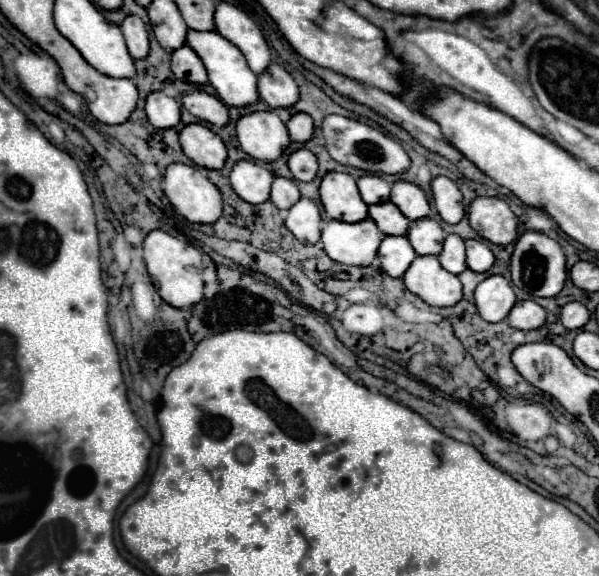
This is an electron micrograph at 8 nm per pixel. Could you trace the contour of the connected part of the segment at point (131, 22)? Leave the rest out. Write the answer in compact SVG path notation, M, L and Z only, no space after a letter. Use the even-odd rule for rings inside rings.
M128 16L120 24L120 30L126 38L126 46L128 46L128 52L132 54L132 58L134 60L146 58L146 54L150 52L150 42L148 42L148 30L146 30L144 22L138 16Z

